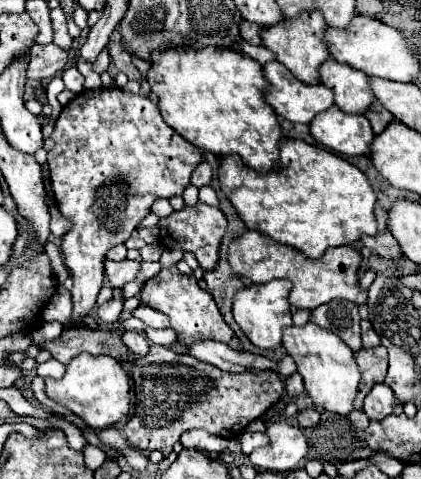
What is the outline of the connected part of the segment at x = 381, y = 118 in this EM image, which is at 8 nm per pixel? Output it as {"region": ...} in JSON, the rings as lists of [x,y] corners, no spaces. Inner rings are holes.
{"region":[[[375,101],[369,109],[367,109],[367,113],[365,113],[365,117],[371,121],[371,127],[373,127],[373,131],[375,131],[375,135],[379,135],[379,133],[383,133],[385,131],[385,127],[395,119],[379,101]]]}

